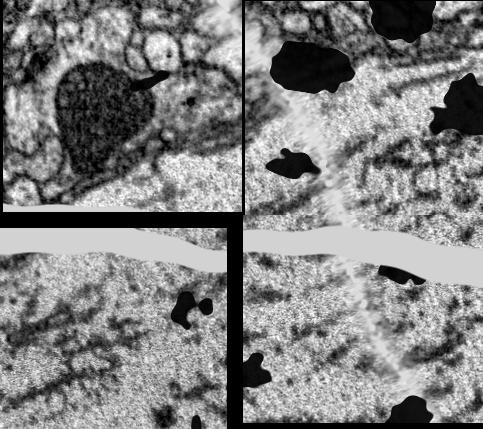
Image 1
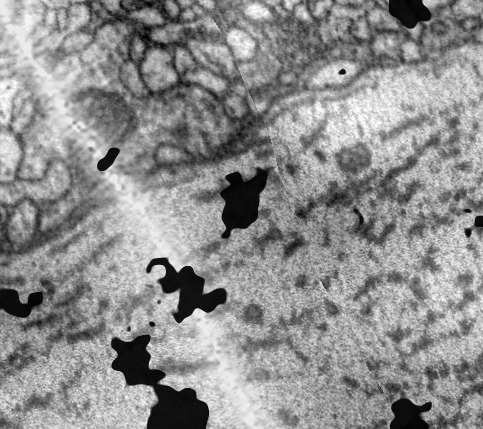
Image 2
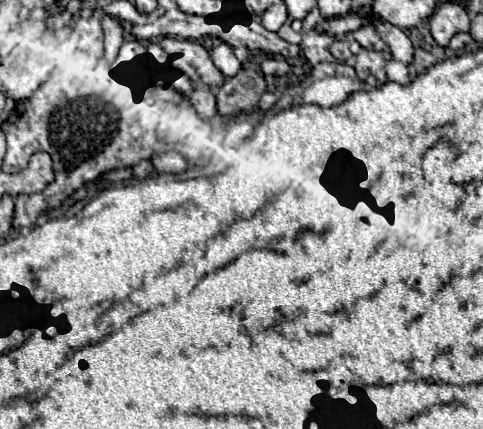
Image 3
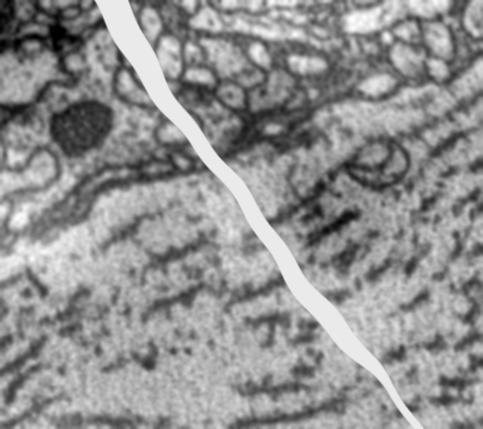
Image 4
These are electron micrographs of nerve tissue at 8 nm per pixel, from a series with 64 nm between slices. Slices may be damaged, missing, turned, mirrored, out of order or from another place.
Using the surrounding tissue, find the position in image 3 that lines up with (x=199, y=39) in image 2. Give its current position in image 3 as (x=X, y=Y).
(x=172, y=34)

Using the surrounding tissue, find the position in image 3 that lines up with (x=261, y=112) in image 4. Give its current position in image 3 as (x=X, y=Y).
(x=228, y=118)

